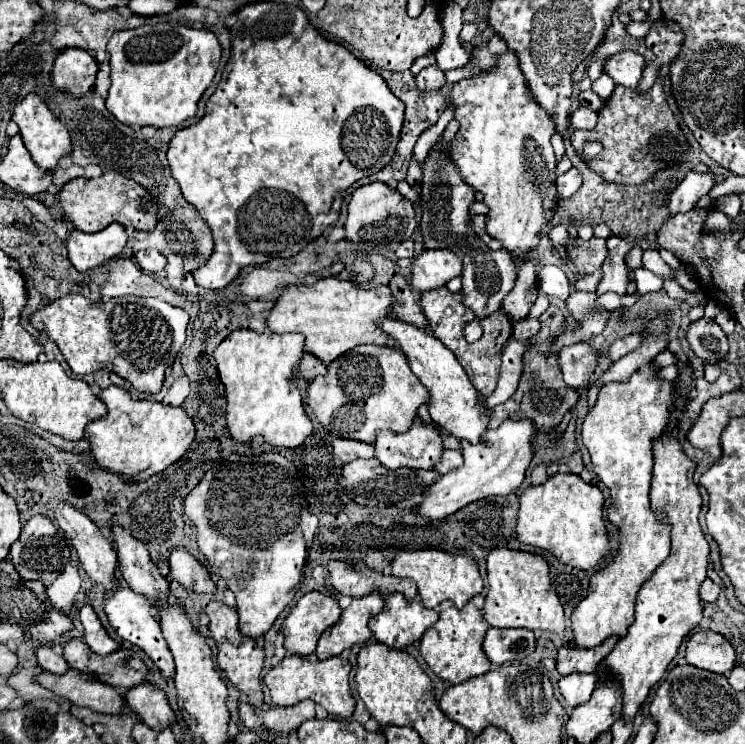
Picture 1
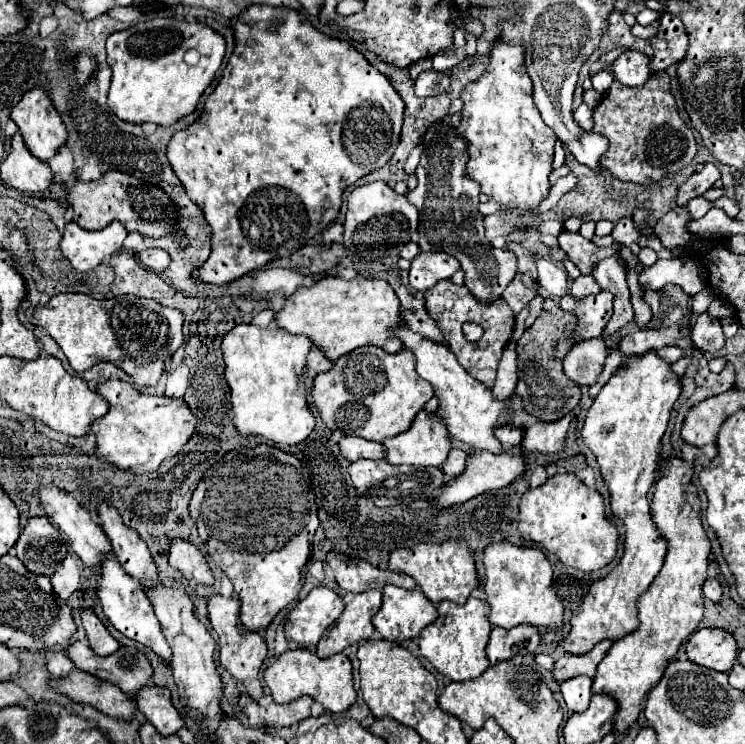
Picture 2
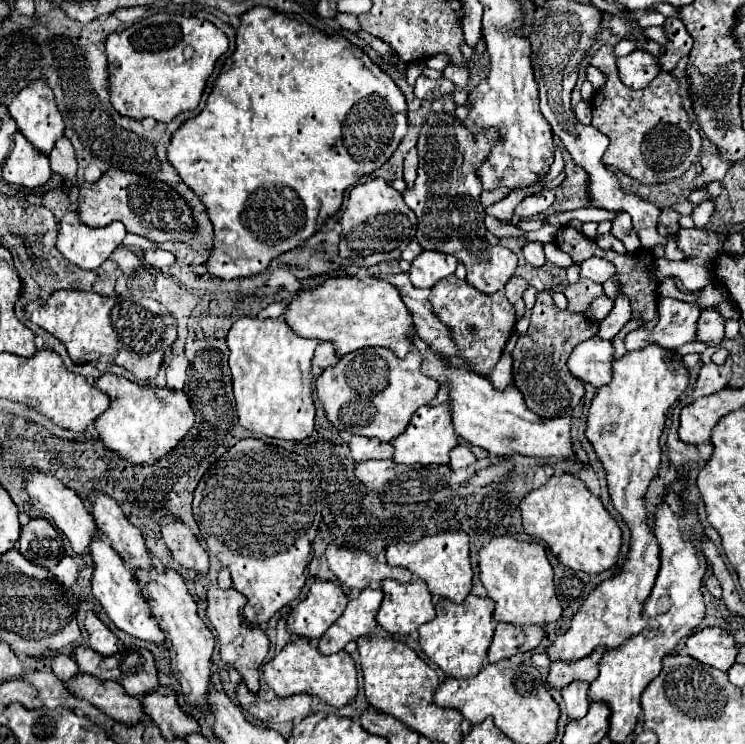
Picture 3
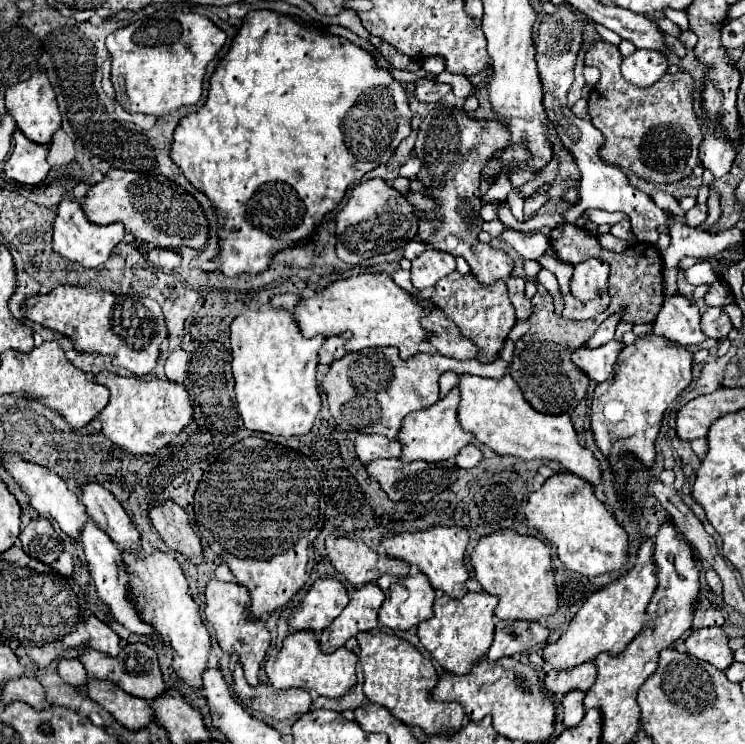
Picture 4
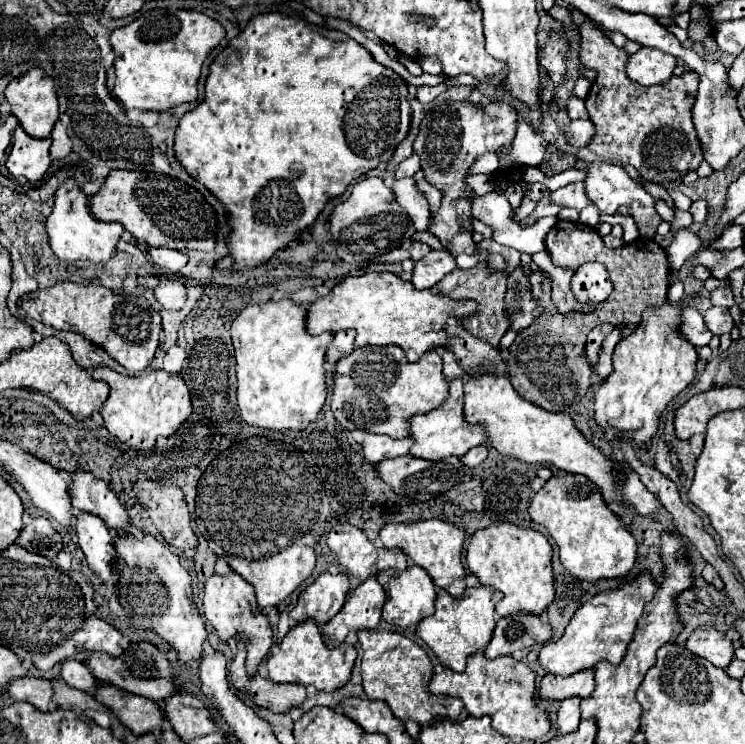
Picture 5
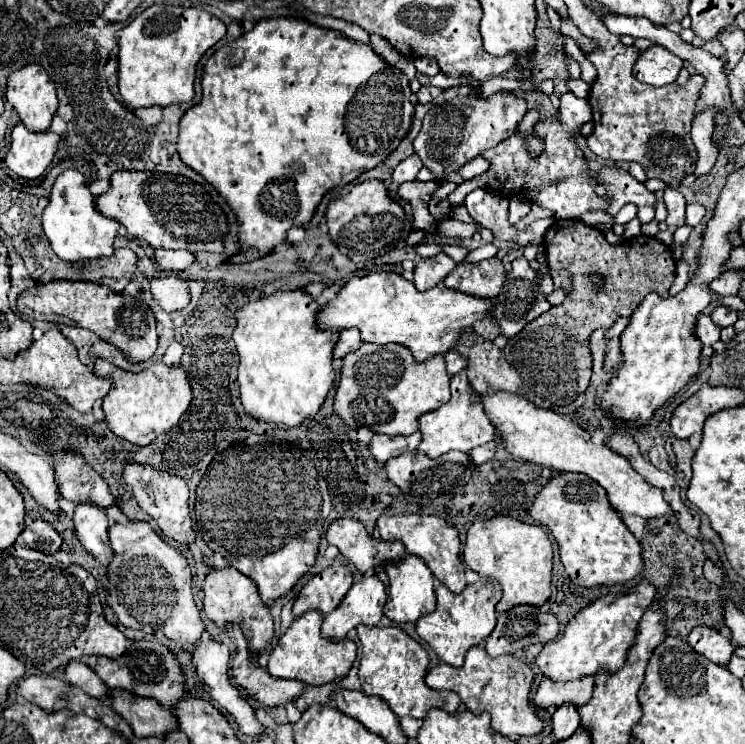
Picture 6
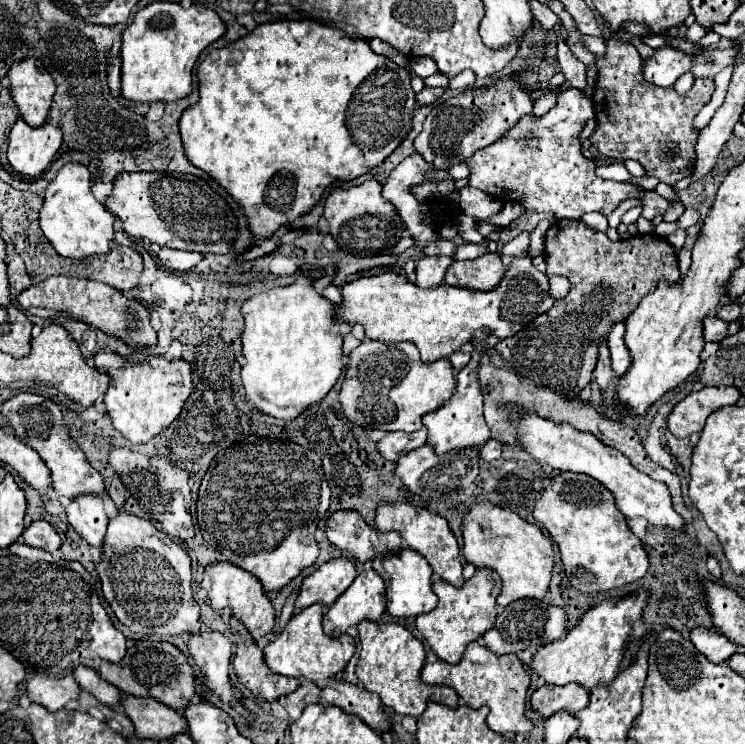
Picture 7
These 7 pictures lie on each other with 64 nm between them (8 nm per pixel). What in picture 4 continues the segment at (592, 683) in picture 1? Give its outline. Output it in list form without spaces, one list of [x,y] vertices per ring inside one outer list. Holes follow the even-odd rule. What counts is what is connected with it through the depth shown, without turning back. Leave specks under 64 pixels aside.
[[[572,690],[562,698],[562,726],[564,728],[576,728],[578,722],[584,716],[584,708],[582,708],[582,700],[584,700],[584,692],[580,690]]]

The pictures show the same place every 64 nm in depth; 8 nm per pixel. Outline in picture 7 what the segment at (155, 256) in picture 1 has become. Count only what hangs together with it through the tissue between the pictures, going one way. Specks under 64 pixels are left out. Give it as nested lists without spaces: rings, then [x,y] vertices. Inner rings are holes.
[[[162,248],[158,252],[158,258],[164,262],[164,266],[172,272],[188,272],[192,270],[204,256],[196,252],[180,252],[180,250],[170,250]]]

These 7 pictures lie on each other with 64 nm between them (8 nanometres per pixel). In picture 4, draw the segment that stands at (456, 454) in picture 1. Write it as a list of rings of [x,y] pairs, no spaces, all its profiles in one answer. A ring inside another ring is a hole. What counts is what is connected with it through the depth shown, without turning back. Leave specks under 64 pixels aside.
[[[474,444],[462,448],[460,454],[456,456],[456,464],[458,464],[460,468],[474,468],[480,460],[482,460],[482,450],[476,448]]]

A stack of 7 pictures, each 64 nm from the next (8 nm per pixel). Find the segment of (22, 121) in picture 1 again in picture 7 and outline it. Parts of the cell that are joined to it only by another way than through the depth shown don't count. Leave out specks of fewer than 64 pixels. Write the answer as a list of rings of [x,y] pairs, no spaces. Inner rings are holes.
[[[36,58],[14,62],[8,70],[8,80],[20,116],[30,126],[44,124],[56,86],[42,62]]]

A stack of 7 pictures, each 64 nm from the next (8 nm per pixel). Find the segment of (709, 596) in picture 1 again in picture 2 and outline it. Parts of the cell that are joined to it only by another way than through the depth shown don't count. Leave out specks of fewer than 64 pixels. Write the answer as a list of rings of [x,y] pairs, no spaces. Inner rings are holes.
[[[708,578],[708,580],[704,582],[702,594],[704,594],[706,598],[710,598],[712,602],[718,602],[718,600],[720,600],[720,596],[722,596],[722,588],[720,588],[720,582],[718,582],[716,578]]]

